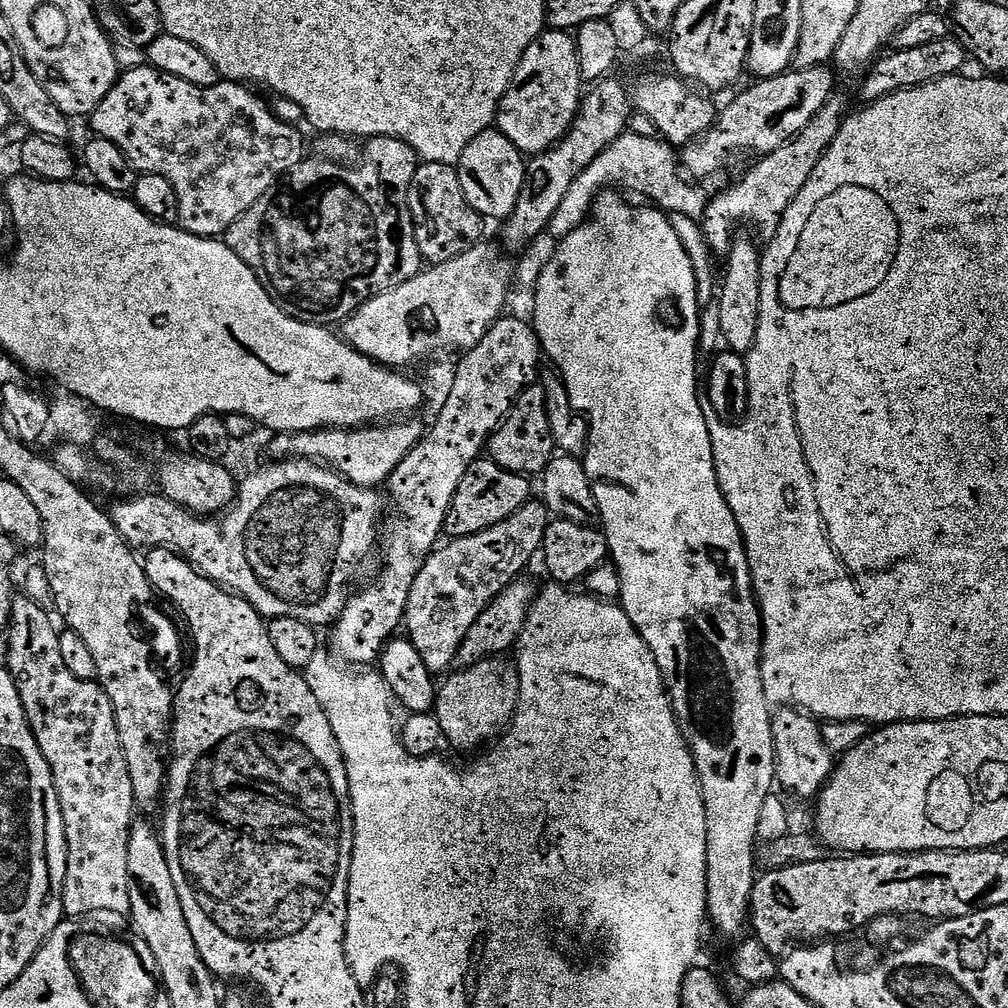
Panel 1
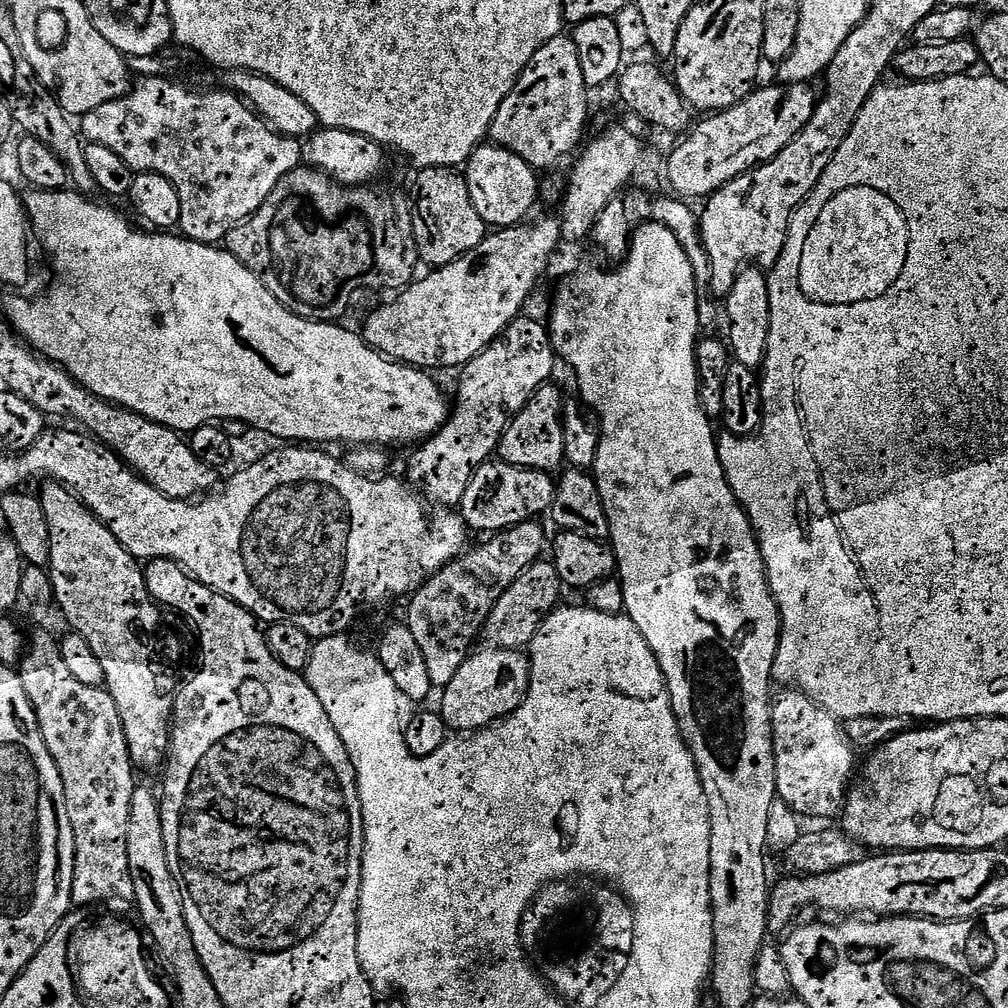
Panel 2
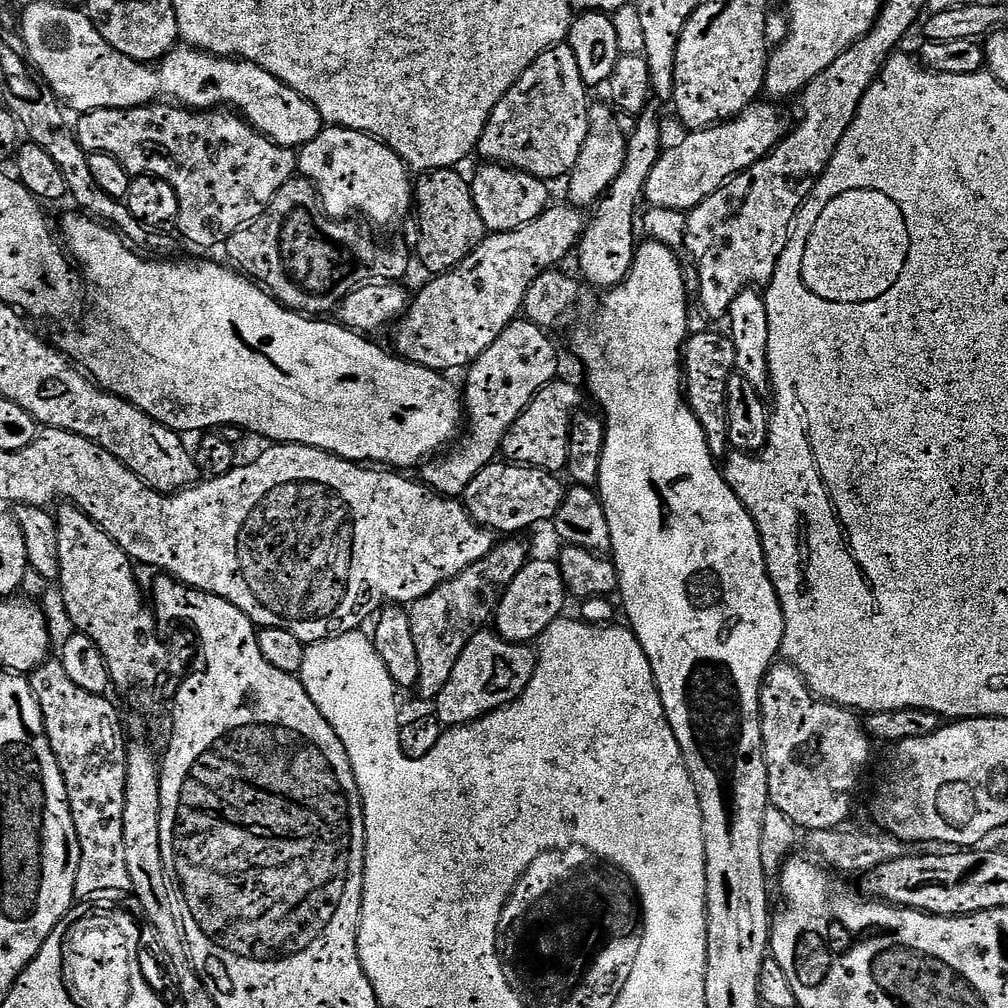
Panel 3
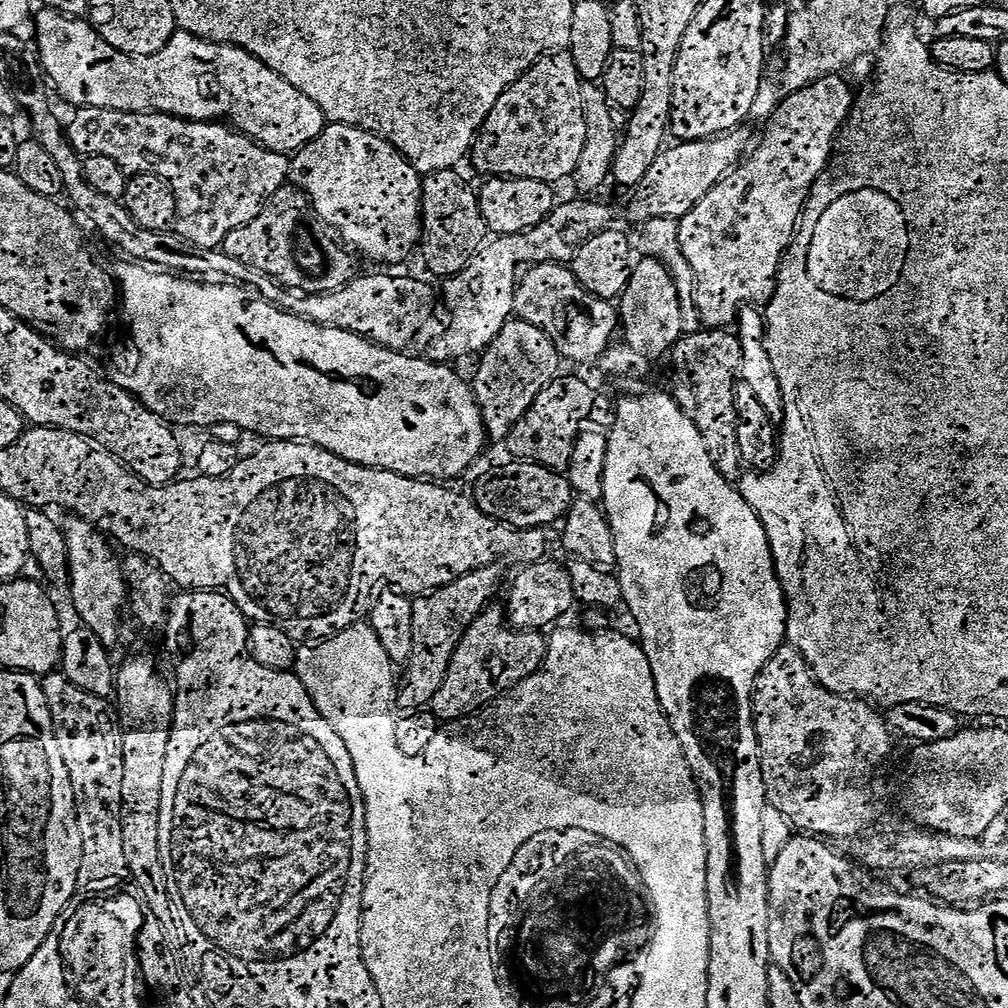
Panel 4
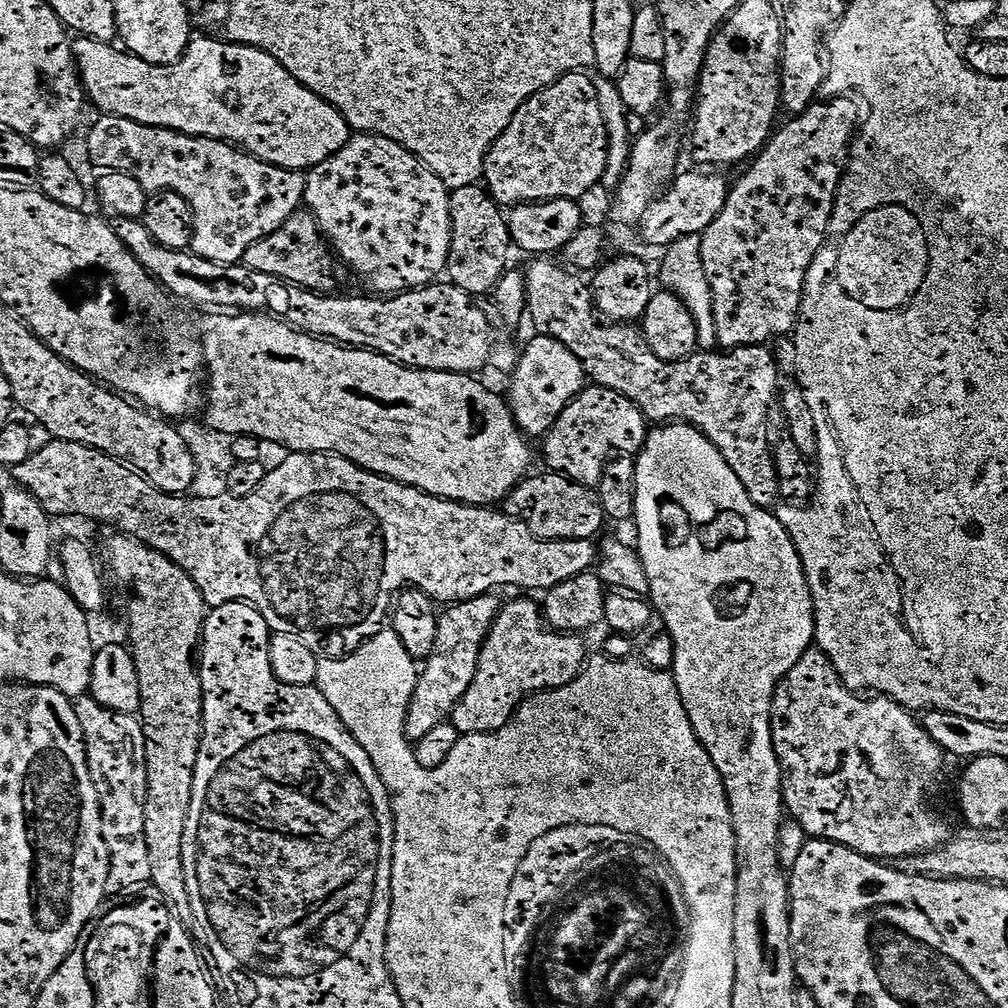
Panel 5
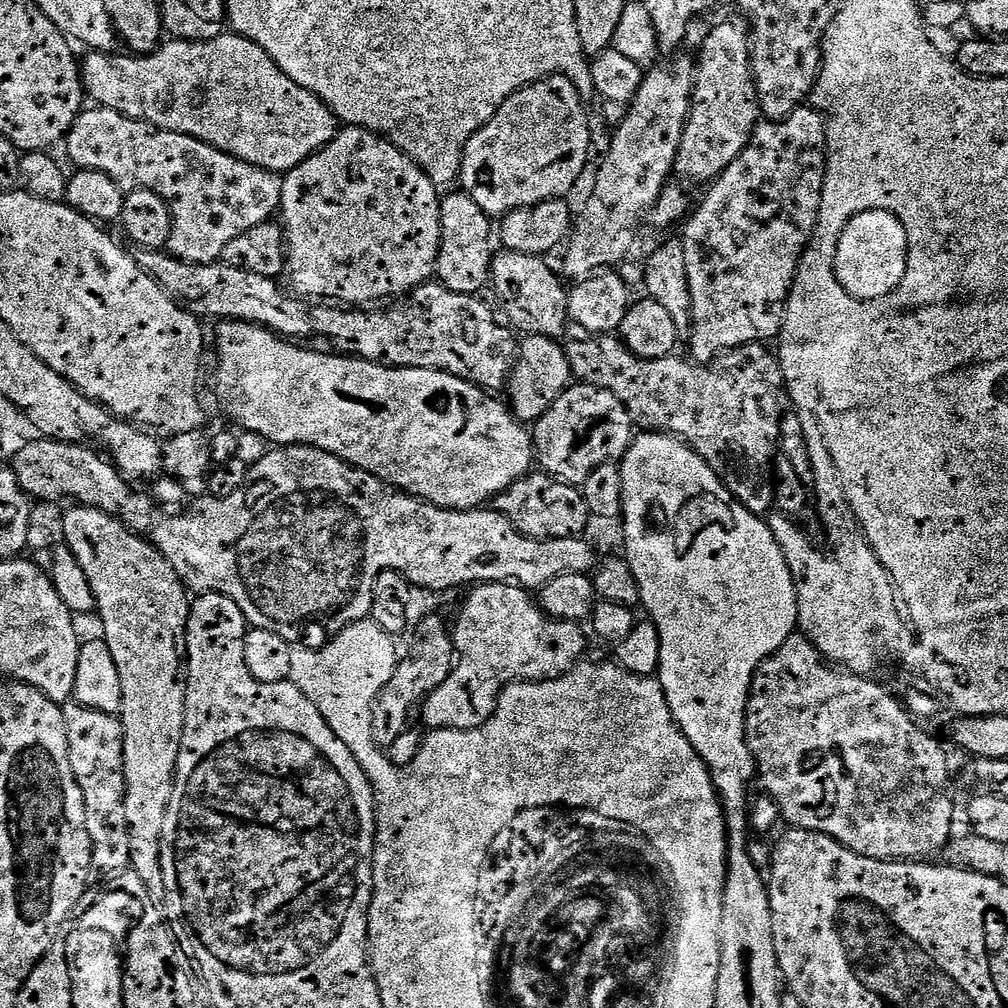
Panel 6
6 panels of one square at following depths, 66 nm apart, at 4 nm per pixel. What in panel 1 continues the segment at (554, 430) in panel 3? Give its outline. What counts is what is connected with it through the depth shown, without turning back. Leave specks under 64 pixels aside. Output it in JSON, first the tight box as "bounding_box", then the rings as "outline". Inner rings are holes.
{"bounding_box":[487,387,557,477],"outline":[[[543,387],[527,388],[516,400],[512,412],[494,435],[488,439],[487,455],[498,466],[516,472],[519,476],[539,477],[550,463],[557,446],[552,441],[550,418],[546,410],[546,394]]]}

